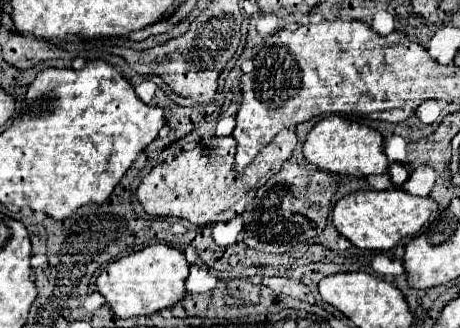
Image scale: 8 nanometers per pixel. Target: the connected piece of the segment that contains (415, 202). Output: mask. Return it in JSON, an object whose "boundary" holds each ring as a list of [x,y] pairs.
{"boundary":[[[399,188],[391,190],[357,190],[337,200],[331,210],[333,226],[341,236],[345,236],[351,244],[365,250],[389,250],[401,238],[419,234],[421,226],[429,220],[431,212],[437,210],[437,204],[431,198],[421,198],[407,194]]]}

